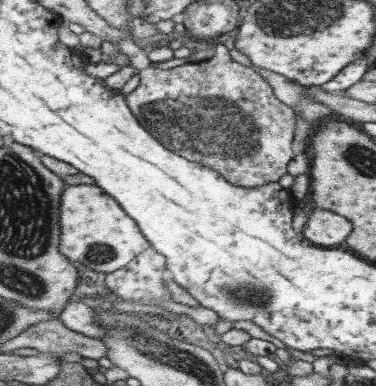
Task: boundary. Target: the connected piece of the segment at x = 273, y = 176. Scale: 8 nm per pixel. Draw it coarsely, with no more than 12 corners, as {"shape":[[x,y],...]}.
{"shape":[[214,57],[154,69],[126,96],[170,149],[238,187],[286,175],[296,112]]}

